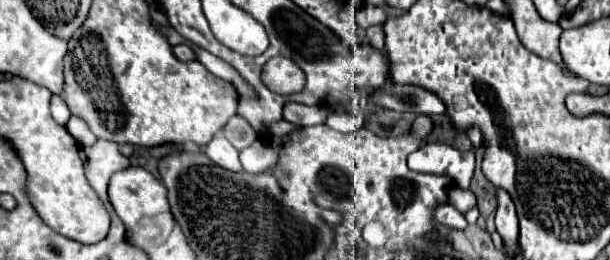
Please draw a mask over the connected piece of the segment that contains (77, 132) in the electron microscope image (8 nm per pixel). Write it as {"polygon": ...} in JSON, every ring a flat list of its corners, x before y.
{"polygon":[[70,116,68,124,66,124,66,130,82,144,82,146,90,146,96,142,96,136,90,132,90,128,86,126,86,122,82,122,82,118,78,116]]}

